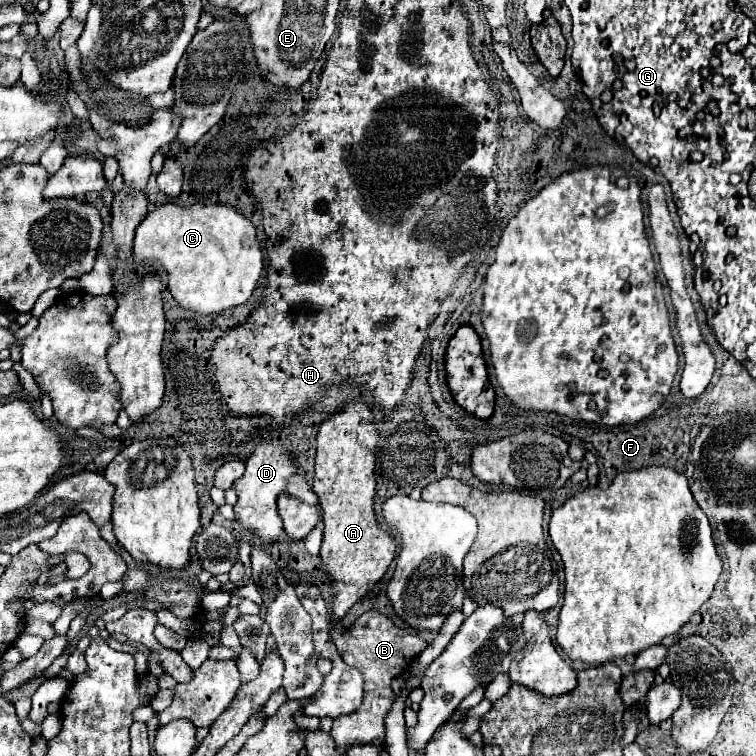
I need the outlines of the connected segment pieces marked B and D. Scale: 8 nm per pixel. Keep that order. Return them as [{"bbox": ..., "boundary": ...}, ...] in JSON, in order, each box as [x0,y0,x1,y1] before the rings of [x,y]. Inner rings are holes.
[{"bbox":[329,610,427,754],"boundary":[[[369,610],[363,616],[359,616],[349,634],[339,636],[339,632],[335,632],[333,642],[335,642],[337,650],[341,652],[341,658],[349,666],[357,668],[365,680],[365,698],[363,698],[361,708],[347,716],[335,718],[333,728],[329,732],[335,738],[337,748],[343,754],[347,754],[347,750],[357,742],[363,742],[363,744],[369,744],[375,740],[383,742],[385,716],[389,714],[389,710],[395,702],[395,694],[391,690],[391,680],[395,676],[399,676],[401,672],[409,670],[411,662],[415,660],[415,656],[419,656],[419,652],[423,652],[427,642],[417,634],[417,630],[395,626],[393,620],[387,618],[385,614],[381,614],[379,610]]]},{"bbox":[235,442,299,542],"boundary":[[[263,442],[255,448],[255,452],[245,462],[245,474],[235,480],[237,490],[237,504],[235,504],[235,520],[243,528],[253,528],[263,542],[275,542],[279,540],[279,514],[277,514],[277,496],[281,492],[287,492],[287,478],[299,472],[297,460],[293,454],[283,450],[281,446]]]}]

